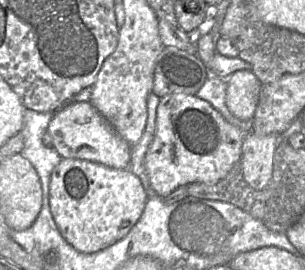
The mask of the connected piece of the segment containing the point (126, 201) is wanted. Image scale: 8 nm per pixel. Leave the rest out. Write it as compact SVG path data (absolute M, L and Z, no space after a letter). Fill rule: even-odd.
M62 159L51 174L49 204L53 220L66 242L83 254L100 252L123 240L140 220L147 201L141 180L128 169Z

